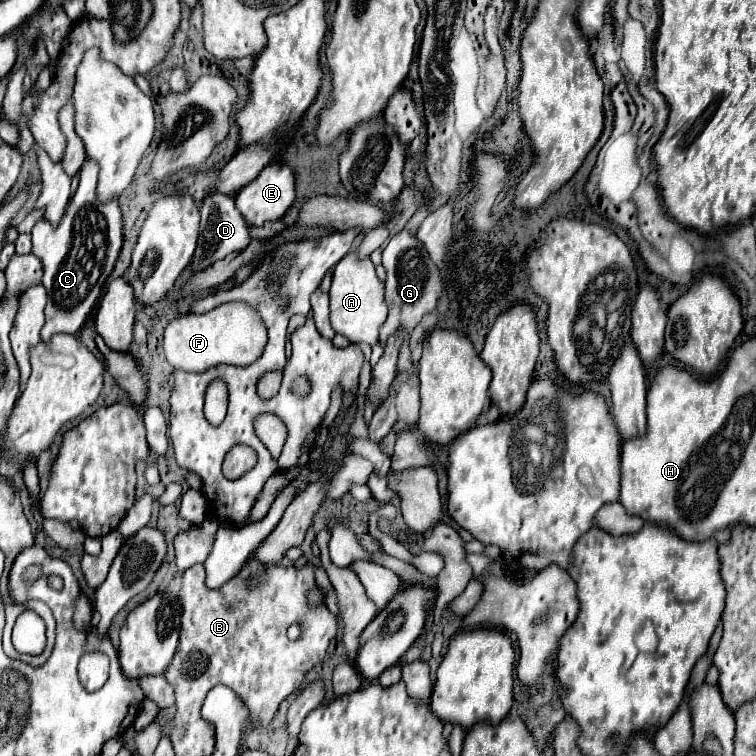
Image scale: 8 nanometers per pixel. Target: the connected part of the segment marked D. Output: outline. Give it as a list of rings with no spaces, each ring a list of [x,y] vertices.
[[[210,193],[204,197],[202,207],[200,207],[200,233],[198,233],[198,247],[192,259],[192,269],[202,271],[210,267],[212,263],[226,259],[230,253],[242,253],[250,245],[250,235],[248,235],[248,223],[244,215],[236,209],[234,195],[224,195],[224,193]]]

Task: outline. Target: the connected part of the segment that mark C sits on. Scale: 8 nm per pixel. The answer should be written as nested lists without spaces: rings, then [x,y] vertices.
[[[85,159],[79,171],[78,189],[68,201],[60,225],[54,227],[50,221],[42,219],[32,229],[32,253],[44,263],[42,285],[48,293],[48,305],[44,311],[46,325],[42,329],[44,343],[48,343],[58,333],[78,335],[78,331],[88,323],[102,287],[120,255],[122,211],[116,197],[108,203],[98,201],[98,175],[98,165]]]

